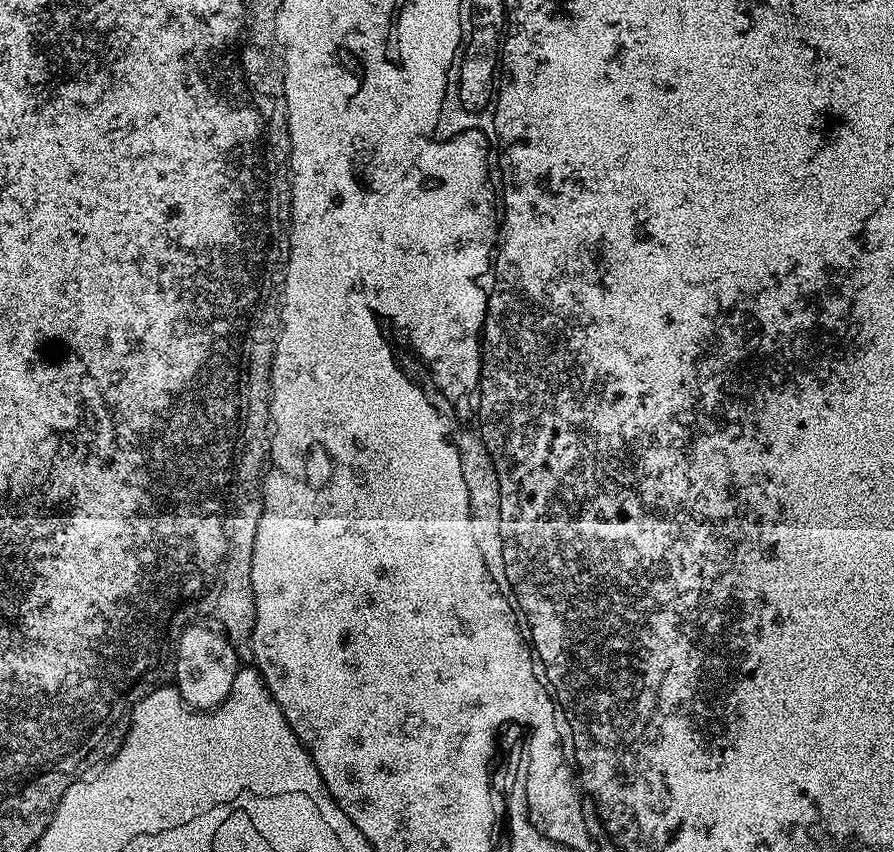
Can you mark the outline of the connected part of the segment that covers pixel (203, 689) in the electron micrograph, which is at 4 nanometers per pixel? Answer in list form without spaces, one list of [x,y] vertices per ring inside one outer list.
[[[206,622],[200,623],[204,624],[192,624],[181,636],[179,633],[174,650],[177,672],[176,678],[174,674],[174,684],[179,692],[184,693],[193,711],[212,711],[219,708],[221,702],[229,696],[240,662],[235,650],[237,647],[231,644],[221,629],[216,630],[215,625]]]

